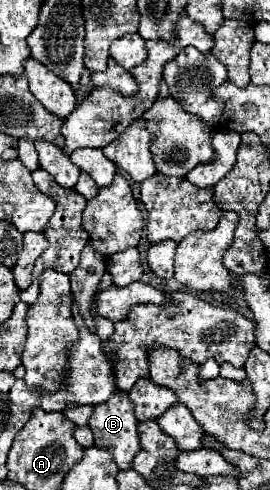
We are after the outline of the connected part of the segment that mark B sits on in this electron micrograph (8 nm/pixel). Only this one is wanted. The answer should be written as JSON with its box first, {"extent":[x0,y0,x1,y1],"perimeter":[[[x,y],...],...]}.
{"extent":[89,390,141,470],"perimeter":[[[117,390],[117,394],[113,394],[107,402],[93,406],[93,414],[89,418],[89,428],[91,428],[93,436],[95,436],[95,446],[109,450],[115,464],[121,470],[129,470],[133,466],[135,454],[141,450],[139,428],[137,426],[139,426],[139,422],[137,422],[135,414],[133,414],[133,402],[131,402],[129,394],[121,392],[121,390]]]}

